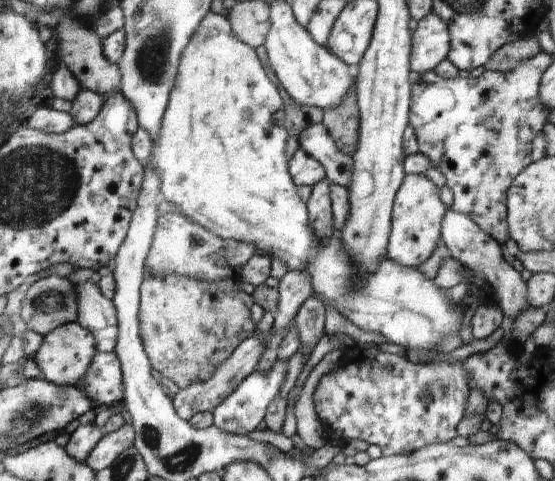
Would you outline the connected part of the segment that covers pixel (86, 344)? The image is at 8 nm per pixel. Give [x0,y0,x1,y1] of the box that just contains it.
[35,322,98,386]

